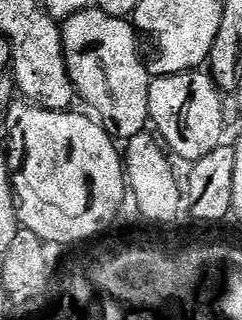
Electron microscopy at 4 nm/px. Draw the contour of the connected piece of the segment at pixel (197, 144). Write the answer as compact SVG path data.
M202 69L152 77L149 88L150 125L158 134L165 136L172 155L176 154L187 164L192 164L224 145L222 97L224 95L214 78Z

